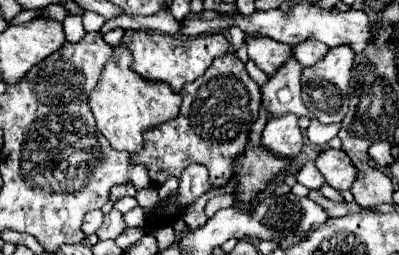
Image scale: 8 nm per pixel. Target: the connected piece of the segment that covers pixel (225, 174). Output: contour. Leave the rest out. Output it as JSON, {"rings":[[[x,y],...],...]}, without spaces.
{"rings":[[[235,54],[215,58],[209,70],[181,90],[181,112],[177,118],[149,128],[143,148],[131,154],[131,164],[147,168],[153,186],[163,186],[169,176],[181,178],[189,164],[203,164],[209,170],[213,188],[225,186],[233,178],[233,162],[245,152],[249,130],[259,116],[261,88],[251,80],[245,64]]]}

